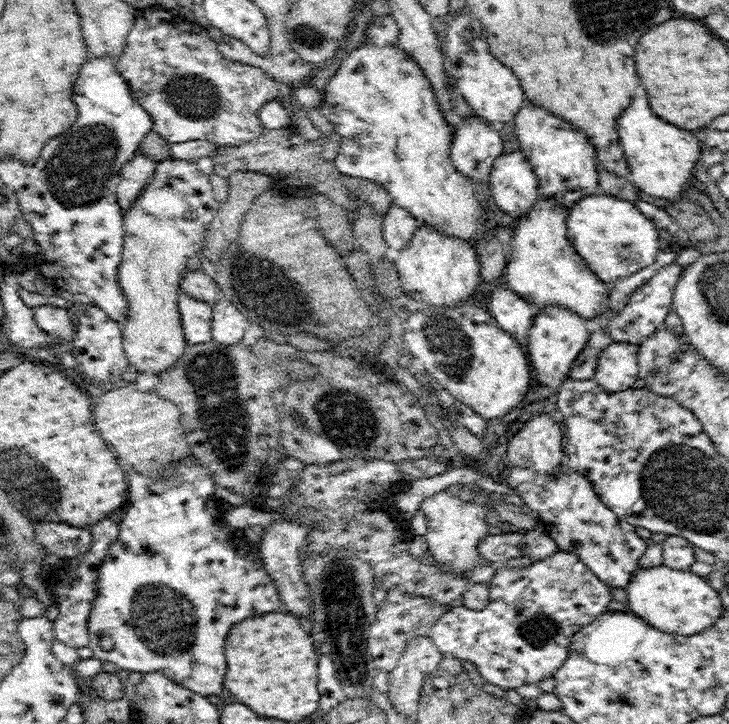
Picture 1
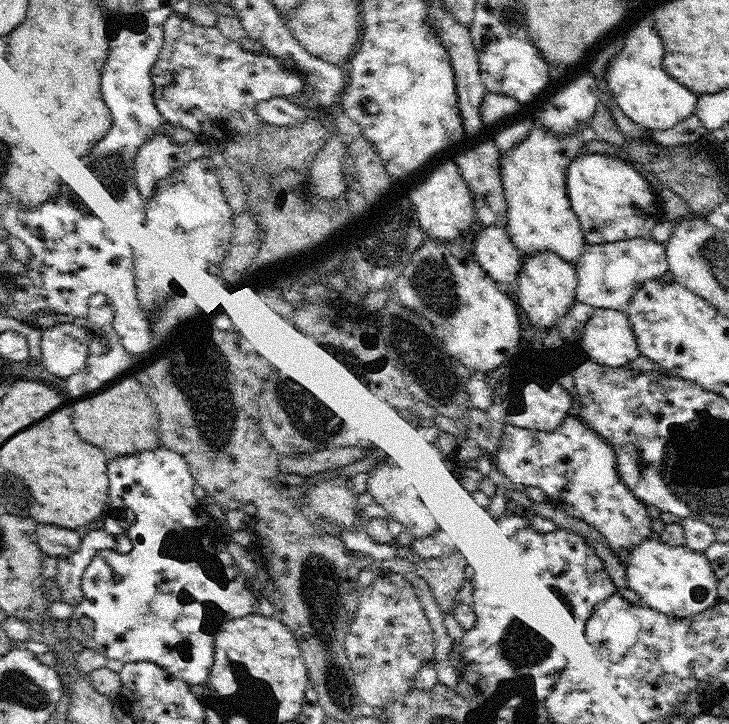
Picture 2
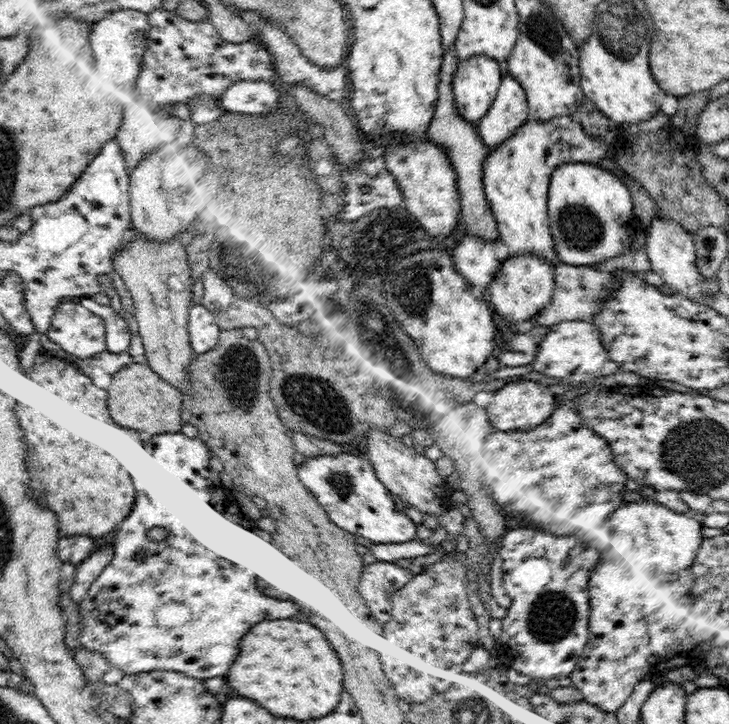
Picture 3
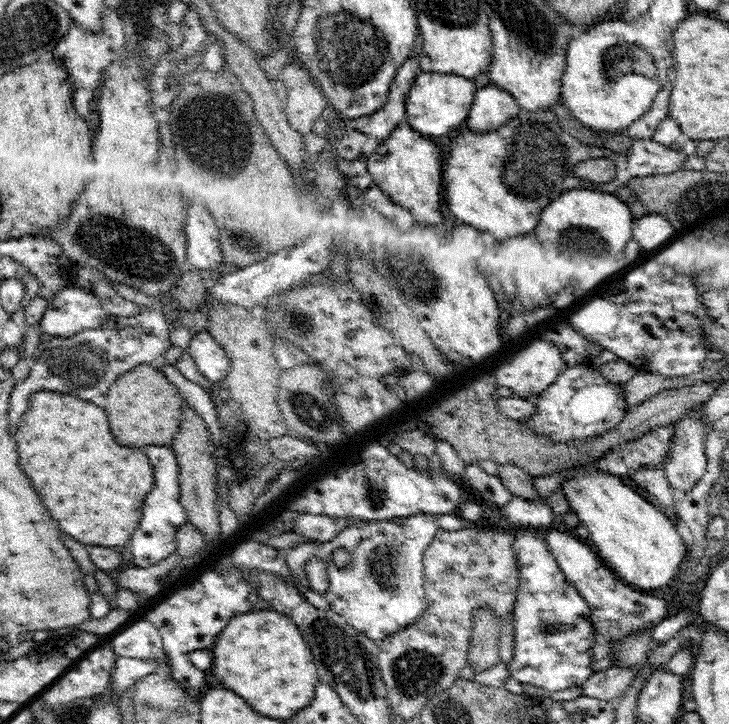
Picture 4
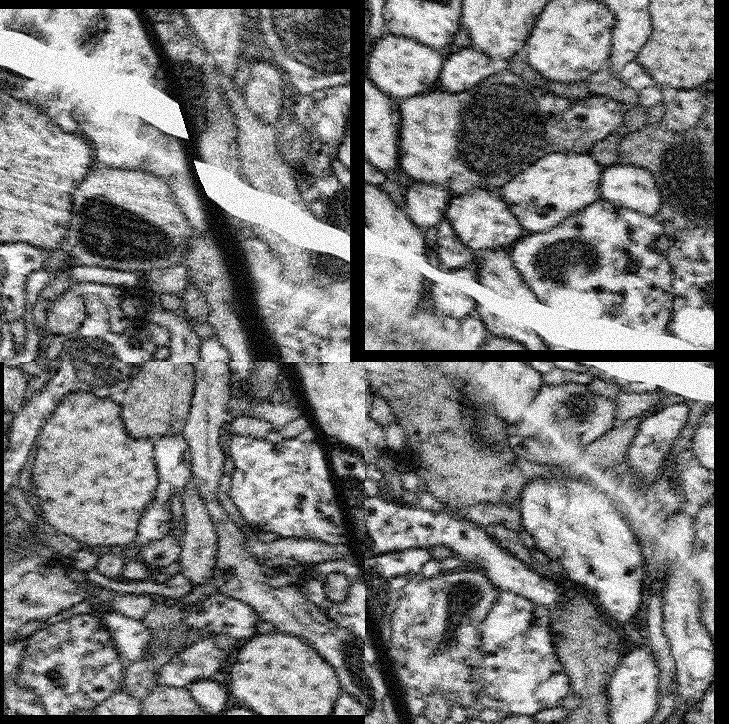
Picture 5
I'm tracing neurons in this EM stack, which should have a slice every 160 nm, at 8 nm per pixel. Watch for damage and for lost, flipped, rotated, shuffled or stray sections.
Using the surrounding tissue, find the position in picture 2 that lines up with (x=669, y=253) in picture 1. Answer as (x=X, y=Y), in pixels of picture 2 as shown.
(x=664, y=223)

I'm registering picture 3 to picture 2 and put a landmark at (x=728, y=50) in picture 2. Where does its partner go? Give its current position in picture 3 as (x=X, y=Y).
(x=706, y=50)

